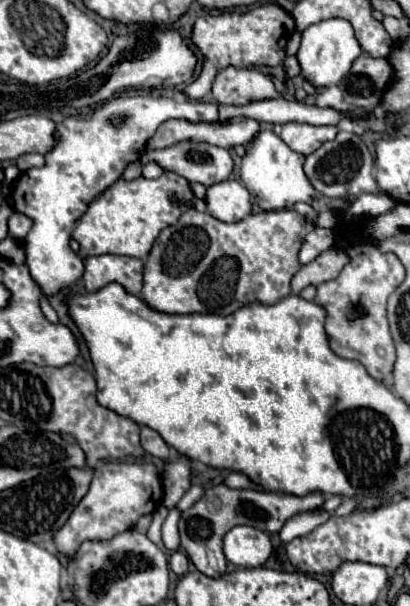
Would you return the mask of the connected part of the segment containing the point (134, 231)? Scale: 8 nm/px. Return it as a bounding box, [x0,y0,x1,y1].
[73,172,193,260]

